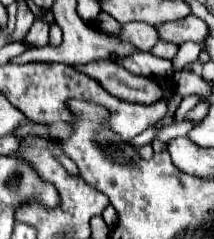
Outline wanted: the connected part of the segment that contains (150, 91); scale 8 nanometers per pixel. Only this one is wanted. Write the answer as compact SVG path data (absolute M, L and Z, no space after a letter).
M100 60L100 62L90 62L84 66L74 66L76 70L92 76L98 80L108 92L120 100L126 102L138 102L138 104L156 104L156 100L172 100L174 92L172 88L160 88L156 80L144 78L144 76L134 76L128 70L122 68L122 64L112 62L112 60Z

